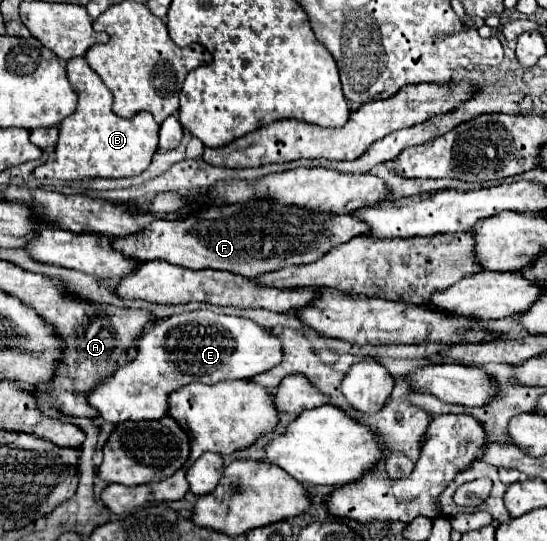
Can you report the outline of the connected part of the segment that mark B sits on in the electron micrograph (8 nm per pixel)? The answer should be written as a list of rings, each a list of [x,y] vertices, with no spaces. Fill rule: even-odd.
[[[84,58],[66,62],[66,76],[78,94],[78,108],[74,114],[60,122],[60,138],[54,158],[34,170],[34,176],[58,180],[84,180],[84,178],[126,178],[142,174],[158,150],[158,124],[148,112],[134,118],[120,118],[112,112],[112,94],[100,82],[96,72]]]

